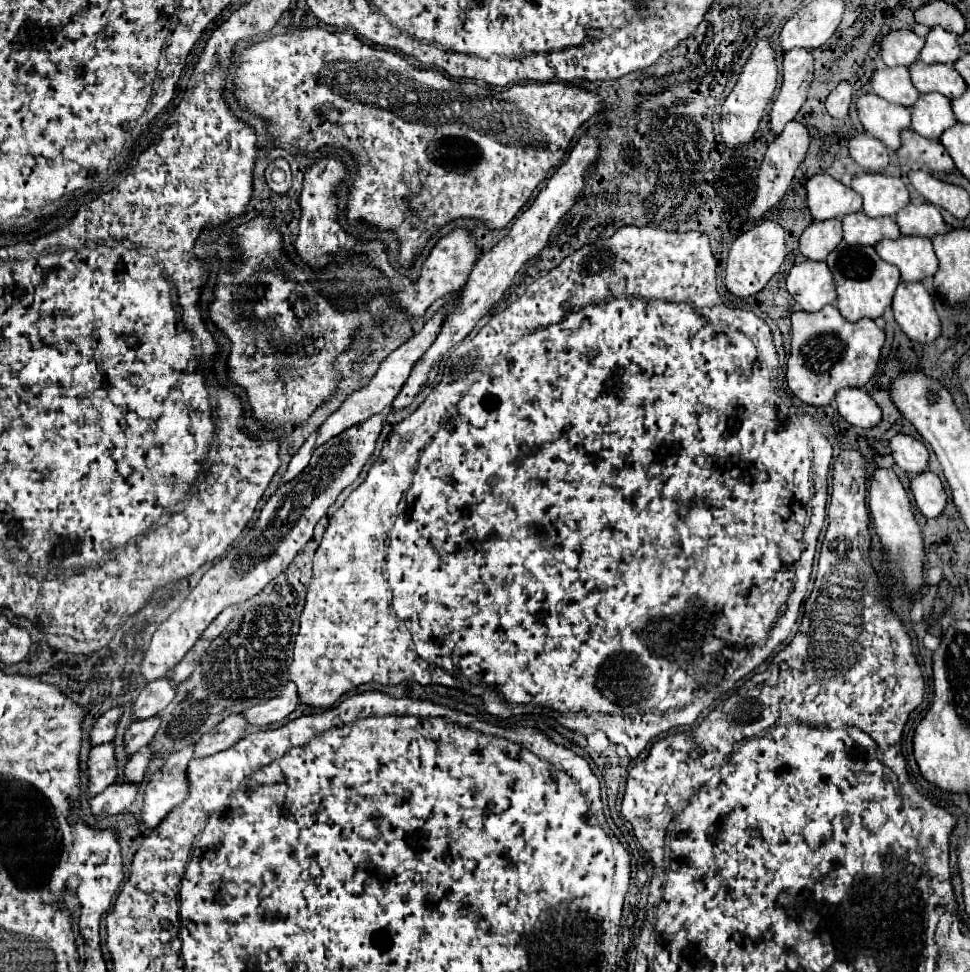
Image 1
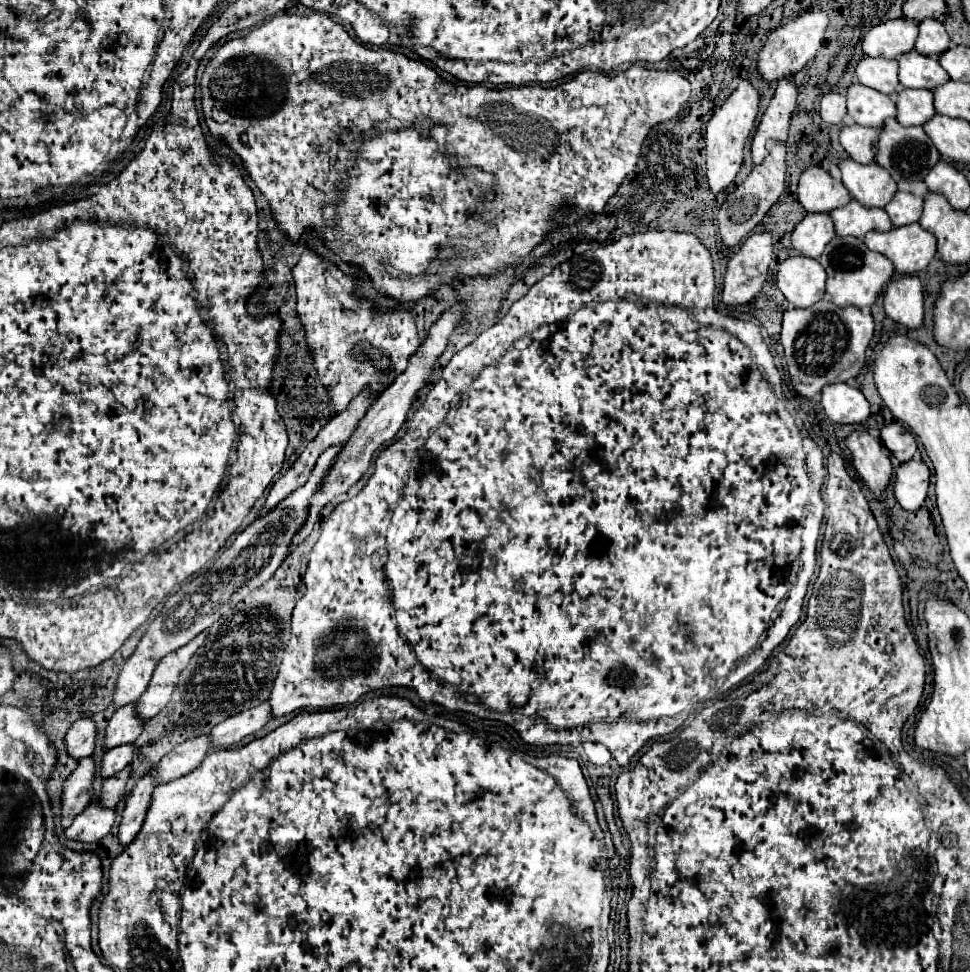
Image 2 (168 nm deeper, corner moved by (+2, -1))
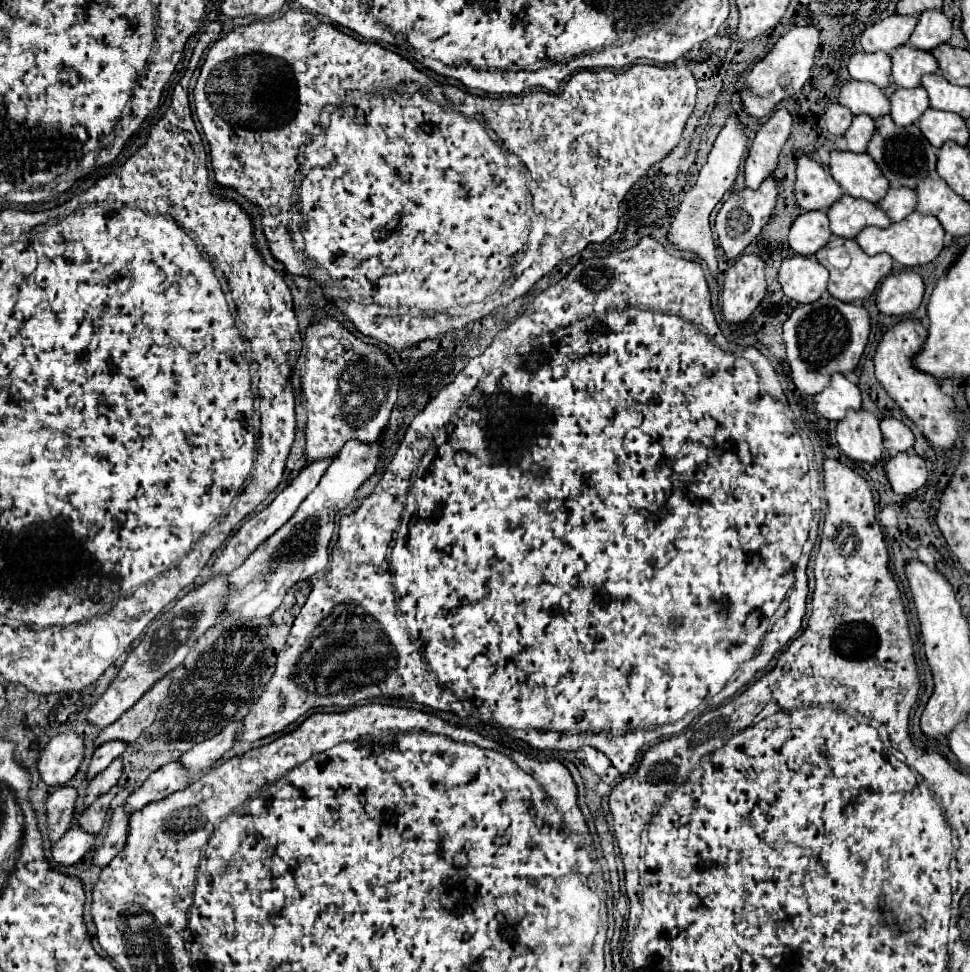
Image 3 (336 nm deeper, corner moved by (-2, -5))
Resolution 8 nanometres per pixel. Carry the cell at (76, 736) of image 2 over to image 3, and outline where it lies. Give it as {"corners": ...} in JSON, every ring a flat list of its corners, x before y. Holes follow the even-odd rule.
{"corners":[[62,732,54,736,40,754,38,770,46,784,64,786,80,768,84,760,84,738,76,732]]}

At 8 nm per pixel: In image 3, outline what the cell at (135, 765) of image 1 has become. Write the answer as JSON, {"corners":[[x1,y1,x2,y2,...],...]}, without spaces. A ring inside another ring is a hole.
{"corners":[[110,788,104,796,100,796,92,806,86,808,86,812,80,816,78,824,86,830,86,832,92,832,92,834,98,834,102,828,104,828,104,822,108,818,108,810,110,810,110,800,116,796,118,788]]}

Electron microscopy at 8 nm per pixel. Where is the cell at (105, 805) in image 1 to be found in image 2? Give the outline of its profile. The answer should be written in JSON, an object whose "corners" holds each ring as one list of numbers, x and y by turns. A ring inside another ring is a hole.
{"corners":[[90,804,82,814,78,814,64,836,78,842,100,842,114,824,114,810,102,810,96,804]]}

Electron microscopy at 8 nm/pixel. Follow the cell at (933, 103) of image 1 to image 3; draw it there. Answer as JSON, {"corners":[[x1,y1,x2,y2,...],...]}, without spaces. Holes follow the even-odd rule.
{"corners":[[918,86,918,88,912,88,912,90,904,90,904,88,898,88,892,98,892,120,898,124,898,126,910,126,910,124,916,124,918,118,922,116,922,112,926,112,930,108,930,102,928,102,928,92]]}

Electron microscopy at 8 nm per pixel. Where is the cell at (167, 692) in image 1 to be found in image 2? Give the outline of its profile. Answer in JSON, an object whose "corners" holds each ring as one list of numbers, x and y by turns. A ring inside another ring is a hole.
{"corners":[[130,704,130,708,118,708,118,712,114,712,104,730,102,750,108,752,110,748,132,744,140,736,140,732,142,722,138,722,138,716,134,716,134,704]]}

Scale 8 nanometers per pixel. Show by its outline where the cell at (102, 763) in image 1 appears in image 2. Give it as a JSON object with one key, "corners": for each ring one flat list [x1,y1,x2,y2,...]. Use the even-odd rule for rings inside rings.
{"corners":[[80,760,78,768,68,776,62,786,62,828,68,828,72,820,90,804,92,800,92,782,94,782,94,760]]}

